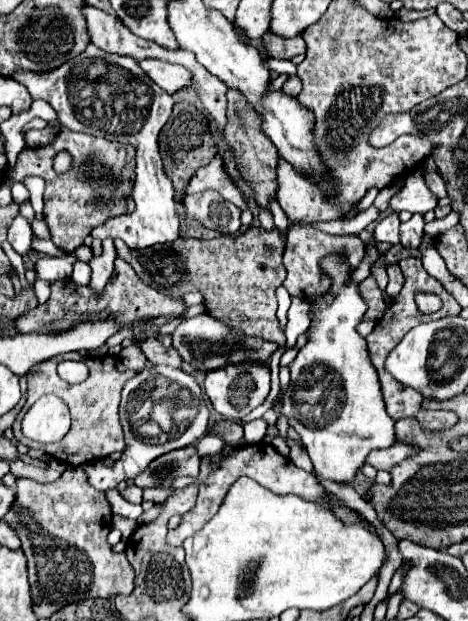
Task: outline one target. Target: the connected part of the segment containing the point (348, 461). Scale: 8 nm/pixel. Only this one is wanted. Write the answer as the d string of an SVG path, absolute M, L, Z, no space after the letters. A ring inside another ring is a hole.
M338 256L324 258L320 266L332 278L328 292L334 294L334 302L328 306L322 304L320 298L310 302L316 312L308 330L308 344L298 350L298 356L290 364L292 378L286 396L282 396L282 412L300 434L312 458L314 474L320 480L346 484L360 472L374 448L388 448L394 444L394 420L384 408L378 374L366 352L366 340L356 332L366 304L356 282L346 284L350 266ZM318 366L322 366L320 376L316 374ZM318 404L322 410L314 410Z

